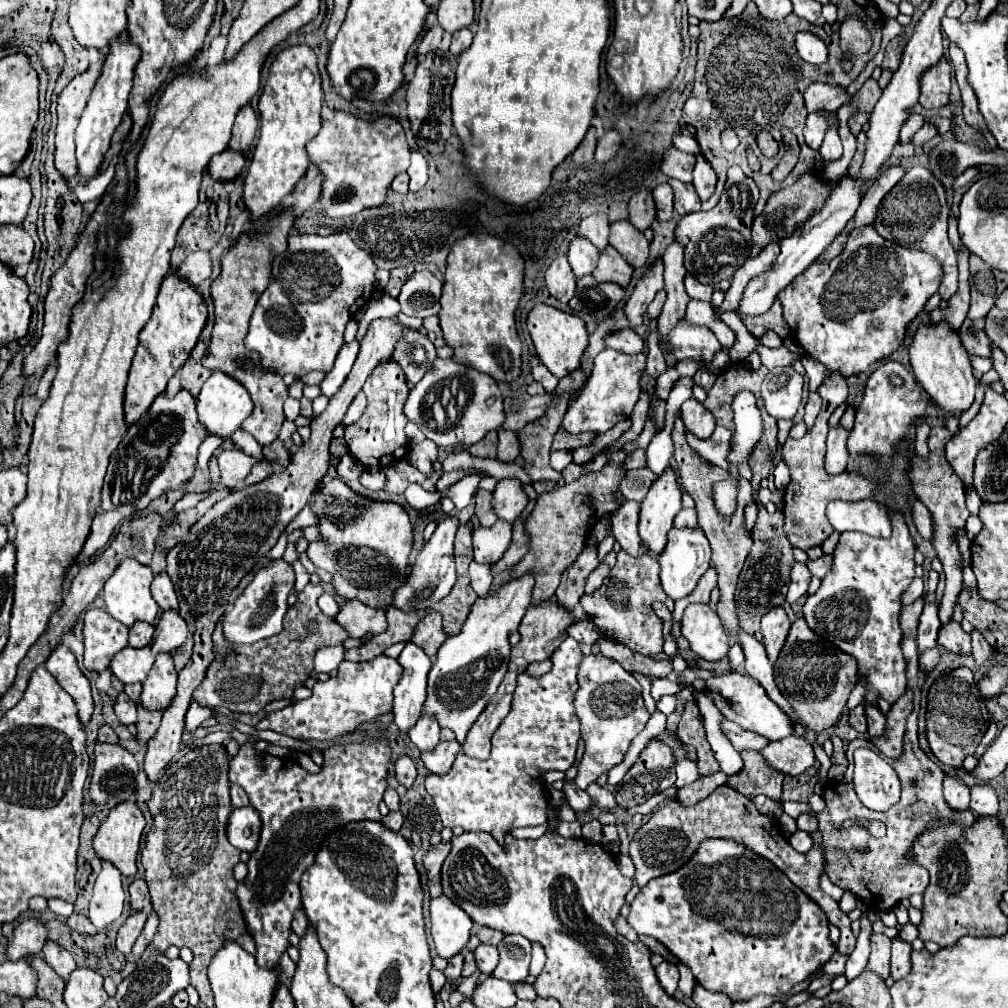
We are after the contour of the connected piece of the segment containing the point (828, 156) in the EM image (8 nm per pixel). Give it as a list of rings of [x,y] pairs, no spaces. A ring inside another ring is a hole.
[[[834,126],[826,132],[826,138],[824,138],[822,148],[820,148],[820,156],[824,158],[824,162],[832,162],[832,160],[842,158],[842,142],[840,142],[838,130]]]

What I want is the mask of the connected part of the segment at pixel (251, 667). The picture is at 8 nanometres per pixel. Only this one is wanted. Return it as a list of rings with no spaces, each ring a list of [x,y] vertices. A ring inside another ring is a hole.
[[[308,584],[302,594],[298,594],[298,602],[288,610],[282,634],[276,634],[270,640],[260,640],[250,646],[230,644],[226,656],[216,654],[216,660],[210,664],[204,682],[194,690],[194,700],[204,706],[222,706],[232,712],[260,712],[266,704],[274,700],[292,700],[296,688],[302,688],[312,672],[314,652],[322,646],[338,646],[348,634],[334,622],[334,618],[326,616],[316,600],[322,594],[322,586]],[[318,620],[320,632],[308,636],[306,622]]]

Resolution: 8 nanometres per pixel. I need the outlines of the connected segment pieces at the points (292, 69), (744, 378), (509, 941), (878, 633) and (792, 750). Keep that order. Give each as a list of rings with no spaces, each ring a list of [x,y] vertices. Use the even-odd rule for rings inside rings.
[[[290,46],[276,54],[266,86],[260,96],[260,138],[252,154],[248,174],[244,178],[244,204],[252,218],[268,214],[280,206],[282,198],[292,192],[292,186],[304,176],[308,158],[304,144],[314,138],[320,130],[320,108],[322,108],[322,86],[316,68],[316,54],[310,46]],[[308,72],[312,80],[304,76]]]
[[[738,362],[738,364],[744,364],[744,366],[730,366],[730,370],[726,370],[726,374],[722,374],[722,378],[716,378],[714,386],[708,390],[708,398],[704,400],[704,408],[714,414],[716,424],[726,426],[730,430],[734,428],[734,422],[730,418],[730,398],[740,388],[754,390],[754,394],[758,398],[762,378],[768,372],[764,366],[760,370],[752,370],[746,362]]]
[[[504,936],[498,944],[500,962],[492,972],[494,978],[508,982],[522,982],[530,970],[530,940],[524,936]]]
[[[886,506],[886,510],[888,510],[890,522],[892,522],[892,536],[890,538],[872,538],[872,536],[864,536],[864,534],[842,534],[838,540],[838,546],[834,550],[834,564],[832,564],[830,574],[824,576],[818,592],[808,596],[808,600],[804,604],[804,618],[806,618],[808,626],[814,628],[814,632],[818,636],[828,638],[842,652],[846,652],[858,660],[860,676],[868,678],[868,694],[866,694],[864,702],[872,702],[872,704],[876,704],[878,696],[882,696],[884,700],[888,700],[892,704],[906,690],[906,678],[904,678],[906,662],[900,652],[902,630],[898,624],[898,616],[900,616],[900,608],[902,608],[900,598],[906,592],[906,588],[912,584],[914,566],[916,566],[914,564],[916,548],[914,548],[904,512],[898,512],[890,506]]]
[[[798,736],[770,742],[770,746],[762,748],[760,752],[770,766],[790,776],[802,774],[816,762],[812,746],[806,742],[806,738],[798,738]]]

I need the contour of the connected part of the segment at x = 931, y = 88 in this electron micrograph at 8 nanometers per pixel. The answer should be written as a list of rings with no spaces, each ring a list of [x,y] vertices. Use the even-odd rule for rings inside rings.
[[[946,58],[938,62],[938,66],[930,68],[930,74],[922,76],[922,94],[920,104],[924,108],[944,108],[948,104],[948,92],[950,92],[950,64]]]

